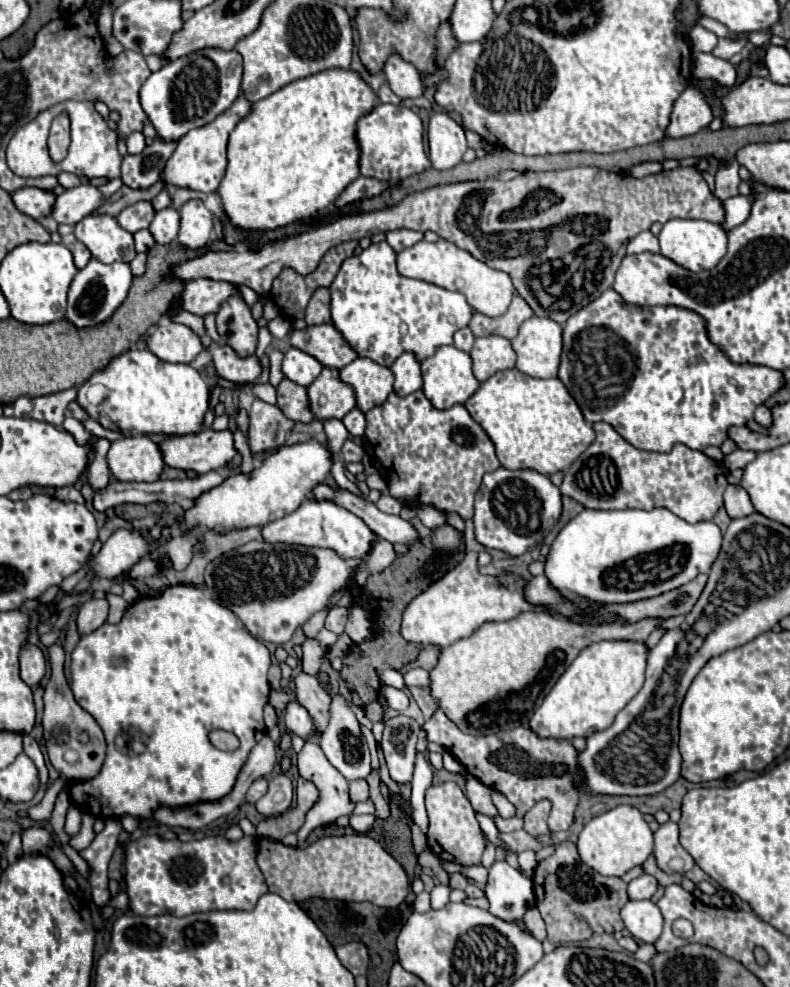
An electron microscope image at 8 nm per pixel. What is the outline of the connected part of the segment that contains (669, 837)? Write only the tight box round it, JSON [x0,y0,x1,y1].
[655,822,695,874]

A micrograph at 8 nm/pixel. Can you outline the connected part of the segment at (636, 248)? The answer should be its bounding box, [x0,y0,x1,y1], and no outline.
[627,232,659,254]

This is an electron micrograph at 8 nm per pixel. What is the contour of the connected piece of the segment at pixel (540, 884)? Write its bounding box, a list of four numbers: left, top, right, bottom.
[533,840,629,942]

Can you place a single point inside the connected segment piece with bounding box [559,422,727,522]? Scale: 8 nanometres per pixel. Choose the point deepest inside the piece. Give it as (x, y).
(611, 474)

